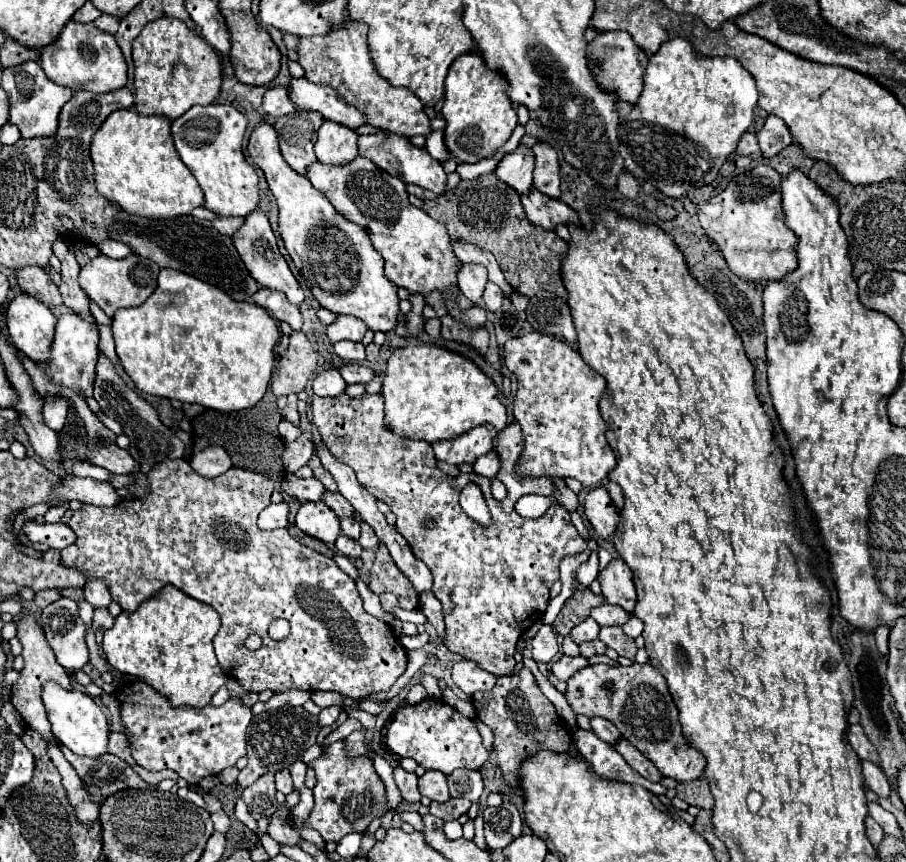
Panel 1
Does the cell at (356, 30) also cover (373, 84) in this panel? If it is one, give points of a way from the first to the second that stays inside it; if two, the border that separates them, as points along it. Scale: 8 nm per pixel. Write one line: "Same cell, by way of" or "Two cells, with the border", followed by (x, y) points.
Same cell, by way of (362, 58)

